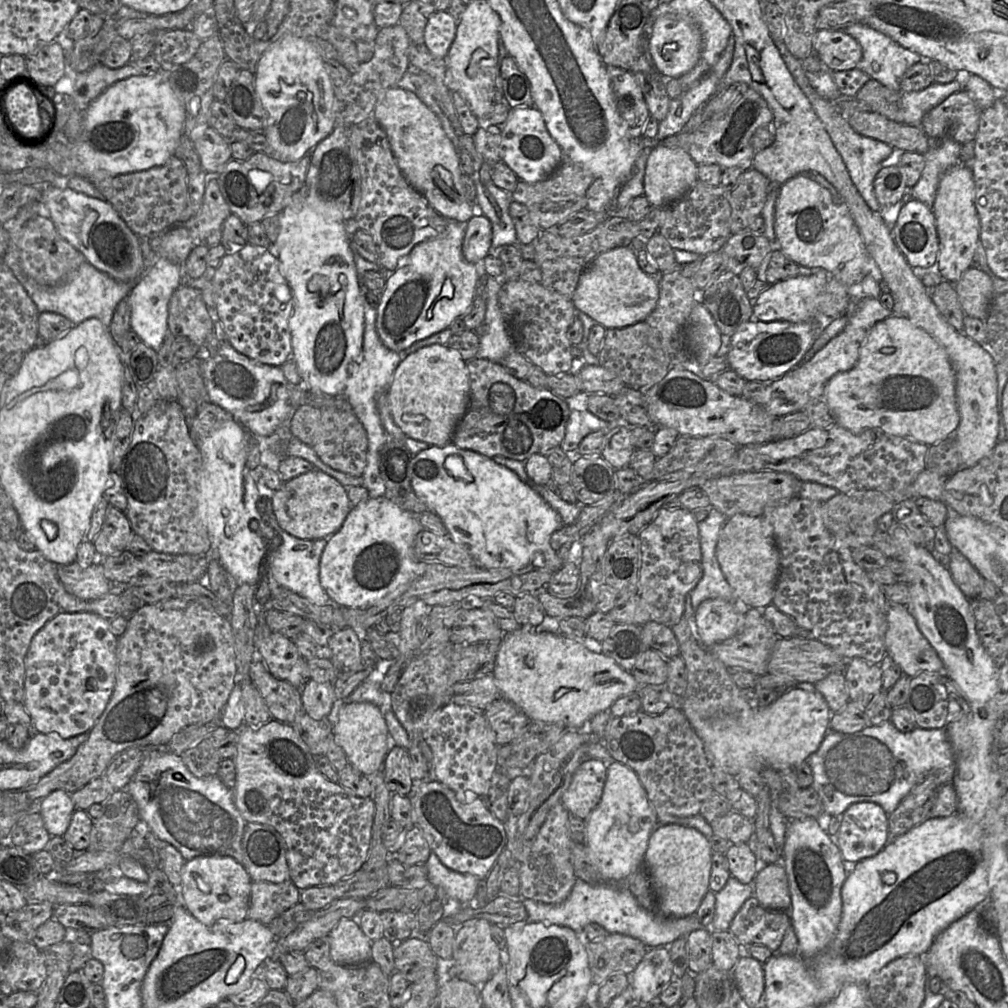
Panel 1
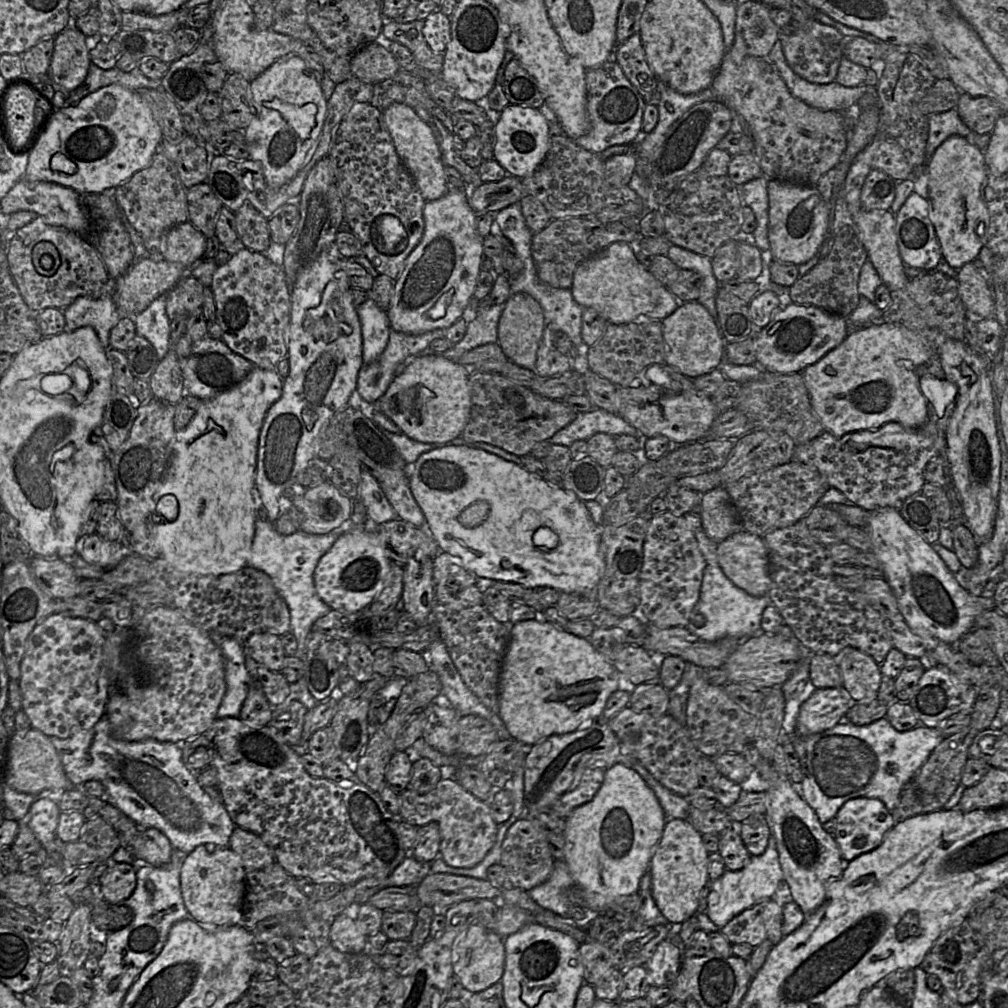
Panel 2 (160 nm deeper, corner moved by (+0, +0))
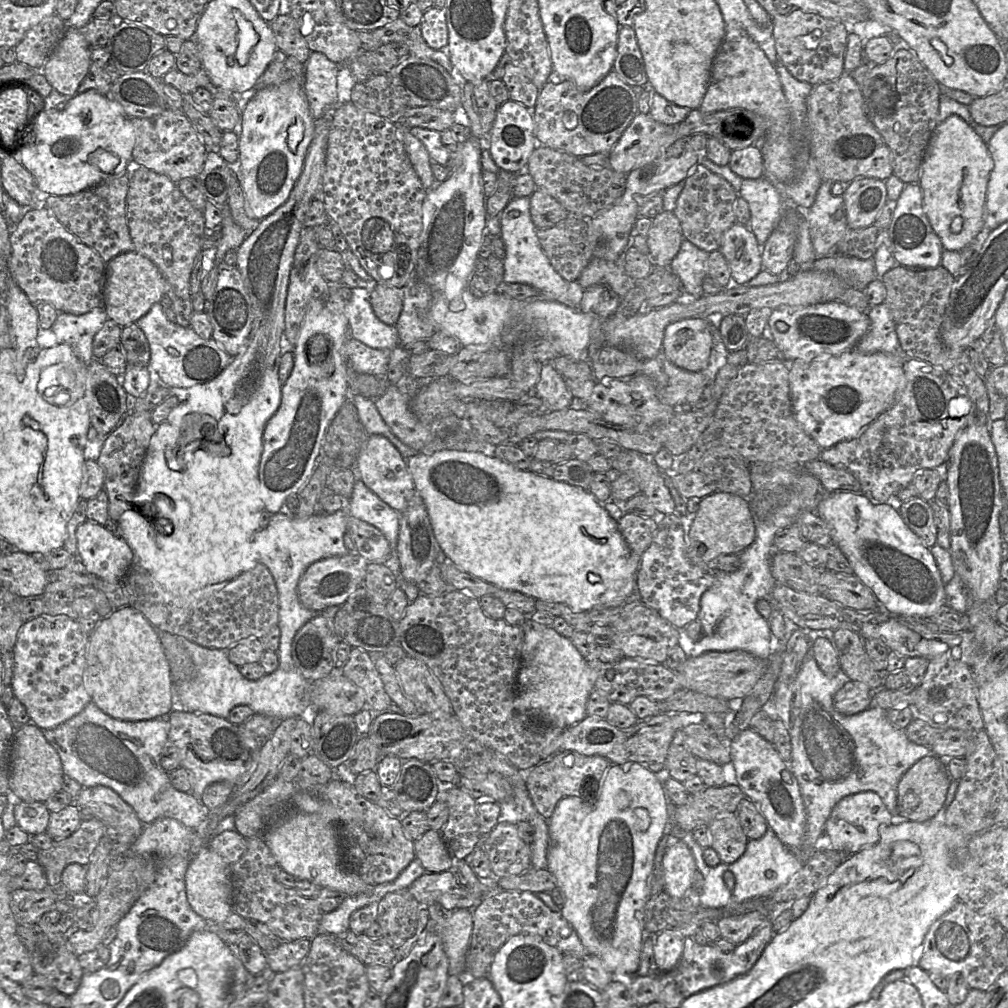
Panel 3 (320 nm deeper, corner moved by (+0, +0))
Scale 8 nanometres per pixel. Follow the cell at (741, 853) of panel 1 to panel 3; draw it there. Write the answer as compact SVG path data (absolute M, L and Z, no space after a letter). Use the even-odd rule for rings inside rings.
M721 813L708 826L713 848L722 863L732 864L745 852L748 838L736 813Z

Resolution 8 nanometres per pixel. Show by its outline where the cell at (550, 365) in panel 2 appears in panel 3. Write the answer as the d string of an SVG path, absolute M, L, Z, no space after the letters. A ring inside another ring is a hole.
M549 362L541 365L535 395L552 411L564 410L576 403L564 380Z

